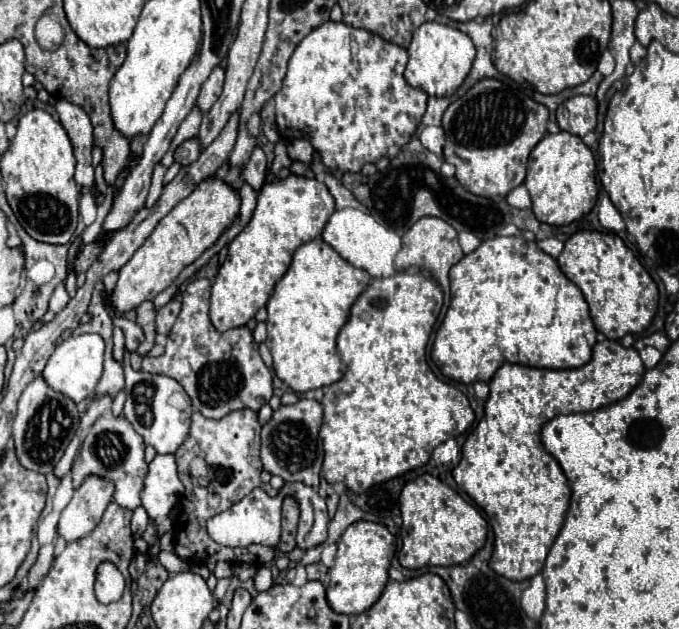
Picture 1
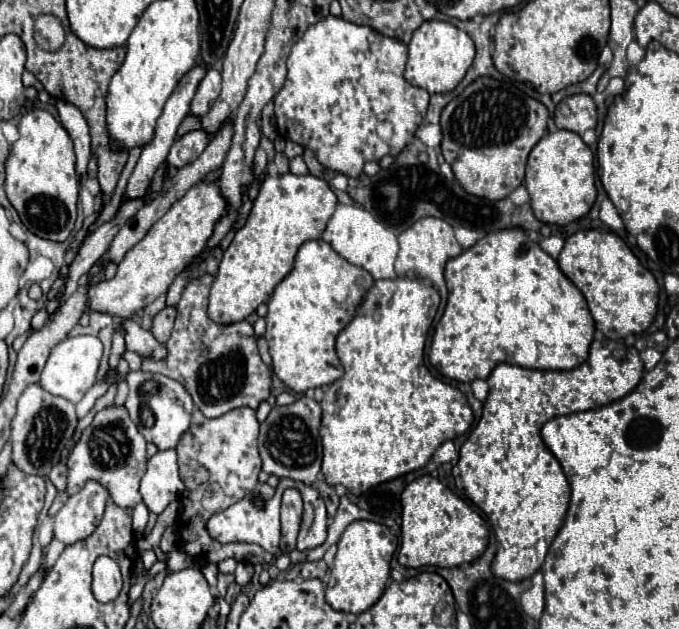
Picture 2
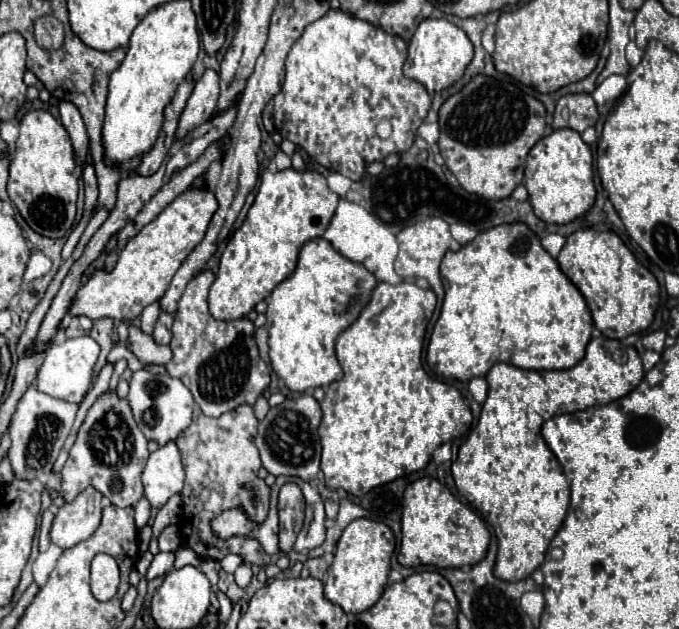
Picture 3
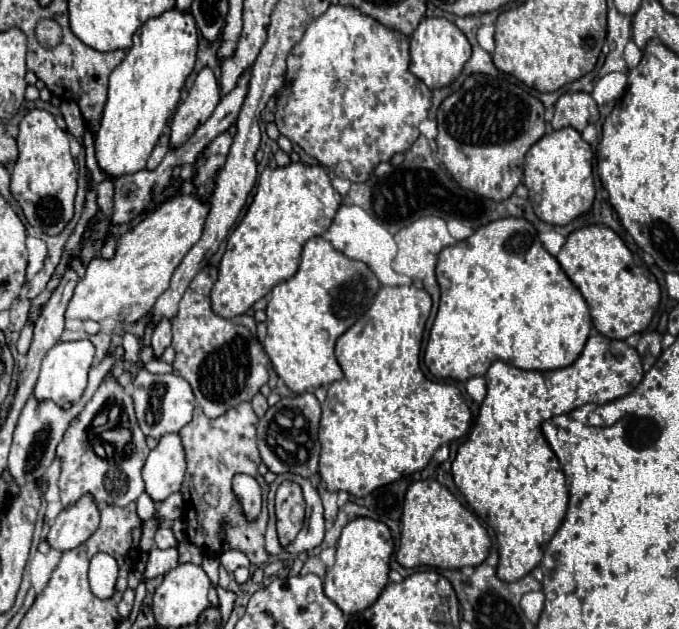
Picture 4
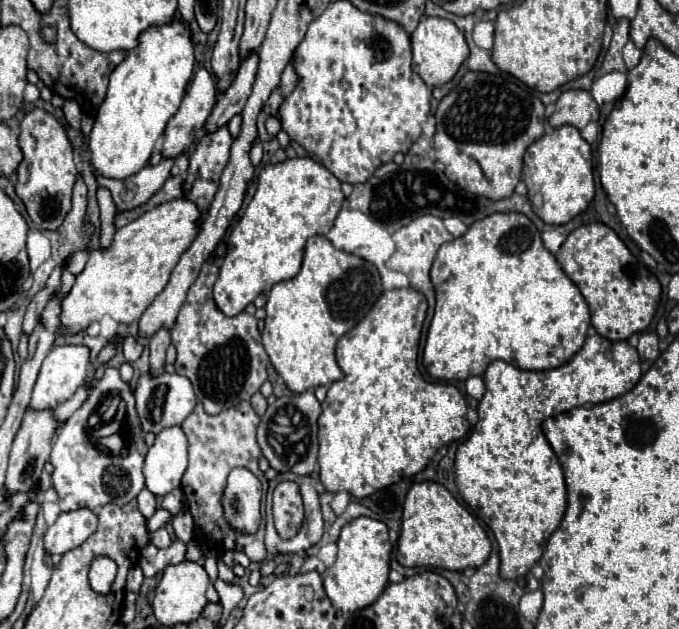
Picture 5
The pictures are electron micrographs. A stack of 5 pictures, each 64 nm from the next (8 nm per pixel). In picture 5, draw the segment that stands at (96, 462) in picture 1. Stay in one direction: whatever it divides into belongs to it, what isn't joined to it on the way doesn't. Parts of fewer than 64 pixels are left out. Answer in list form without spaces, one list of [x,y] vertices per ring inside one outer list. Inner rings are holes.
[[[106,368],[86,402],[66,420],[52,446],[50,462],[56,468],[52,482],[60,496],[60,510],[70,512],[82,506],[98,510],[110,502],[124,506],[134,500],[144,488],[142,464],[146,452],[148,446],[144,444],[132,390],[122,382],[116,368]]]

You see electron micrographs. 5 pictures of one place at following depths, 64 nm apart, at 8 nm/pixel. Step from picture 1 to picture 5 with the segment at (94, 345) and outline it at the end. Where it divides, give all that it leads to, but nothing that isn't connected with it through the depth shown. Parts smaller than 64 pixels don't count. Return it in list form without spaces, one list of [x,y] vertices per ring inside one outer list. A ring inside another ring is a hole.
[[[64,344],[64,346],[54,346],[50,350],[50,354],[44,358],[34,392],[32,392],[32,400],[30,400],[30,408],[34,410],[44,410],[44,408],[56,408],[58,404],[62,404],[64,400],[70,400],[76,390],[80,386],[84,386],[86,376],[88,376],[88,368],[90,368],[90,352],[88,346],[72,346],[72,344]]]

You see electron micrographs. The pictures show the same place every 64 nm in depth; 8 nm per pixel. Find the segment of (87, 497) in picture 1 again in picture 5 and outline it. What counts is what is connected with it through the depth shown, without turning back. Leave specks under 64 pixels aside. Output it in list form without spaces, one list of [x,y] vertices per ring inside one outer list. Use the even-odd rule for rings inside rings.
[[[90,508],[62,512],[44,536],[44,548],[50,554],[64,554],[78,548],[88,536],[96,532],[98,516]]]

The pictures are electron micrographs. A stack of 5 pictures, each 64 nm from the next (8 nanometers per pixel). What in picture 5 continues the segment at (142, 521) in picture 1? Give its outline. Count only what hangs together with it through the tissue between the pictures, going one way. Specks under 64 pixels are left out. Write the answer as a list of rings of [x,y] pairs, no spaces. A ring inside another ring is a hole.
[[[144,488],[140,494],[138,494],[138,510],[142,512],[142,516],[144,518],[150,518],[154,512],[156,512],[156,508],[158,508],[158,504],[156,504],[156,498]]]

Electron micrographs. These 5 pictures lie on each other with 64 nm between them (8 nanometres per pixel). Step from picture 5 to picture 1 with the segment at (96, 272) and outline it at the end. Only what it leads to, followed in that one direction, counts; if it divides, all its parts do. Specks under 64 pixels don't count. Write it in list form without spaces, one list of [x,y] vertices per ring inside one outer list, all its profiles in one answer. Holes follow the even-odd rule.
[[[208,178],[196,186],[196,190],[180,200],[170,214],[166,214],[150,238],[136,250],[130,262],[118,272],[118,284],[110,294],[110,300],[118,312],[130,312],[144,300],[154,300],[166,290],[184,266],[192,264],[202,256],[204,250],[216,244],[216,240],[234,224],[240,216],[240,194],[224,180]]]

